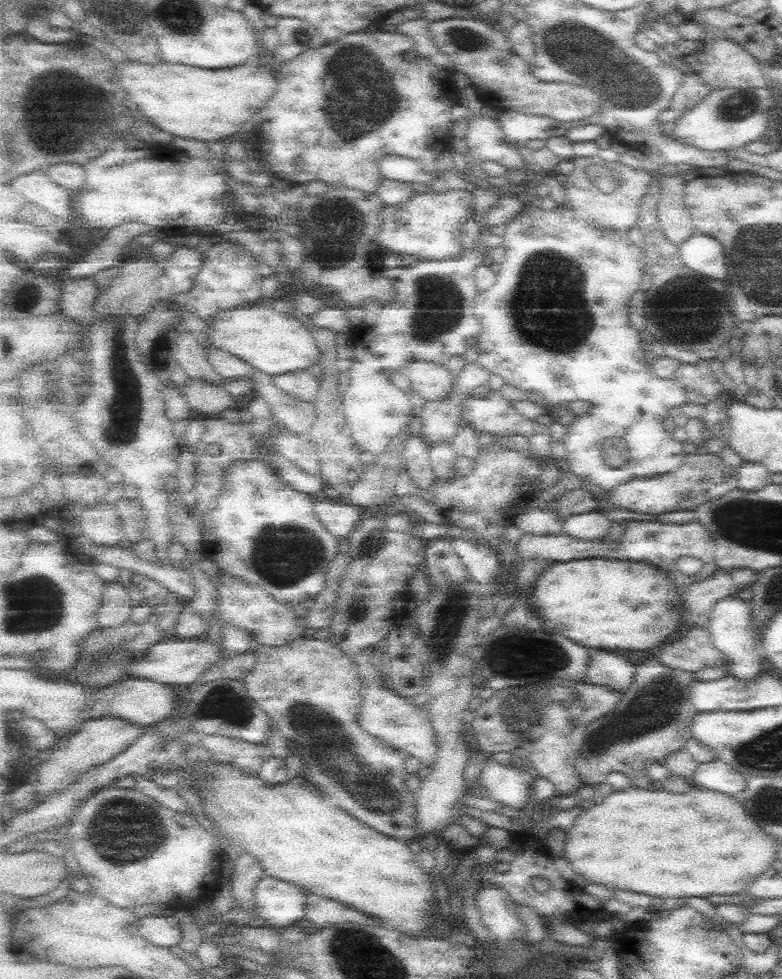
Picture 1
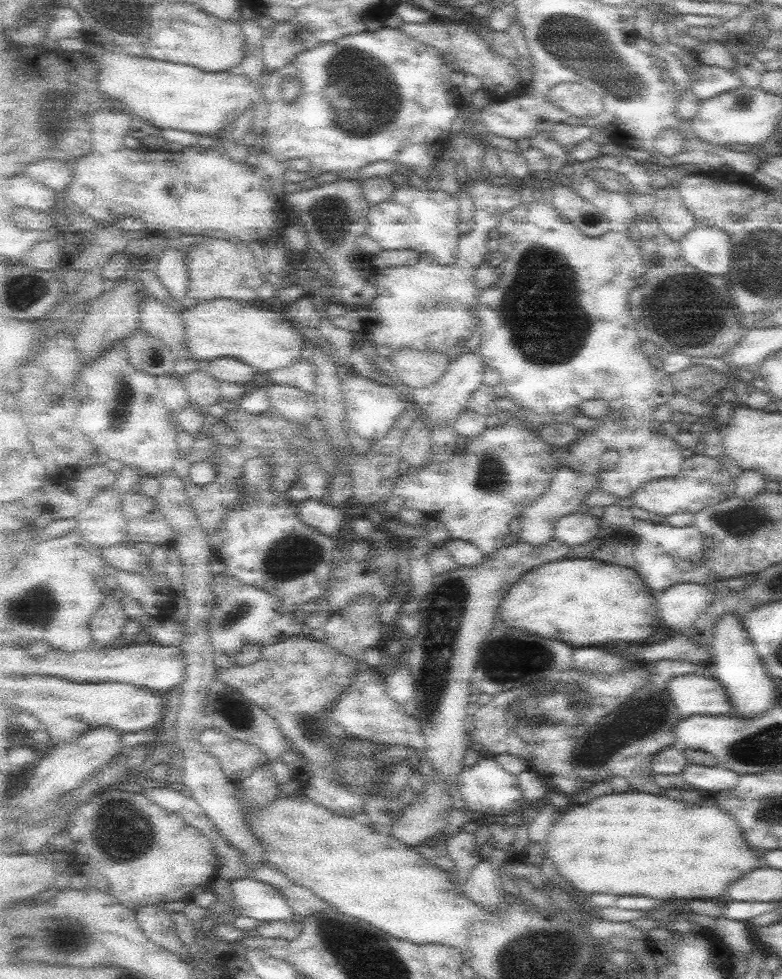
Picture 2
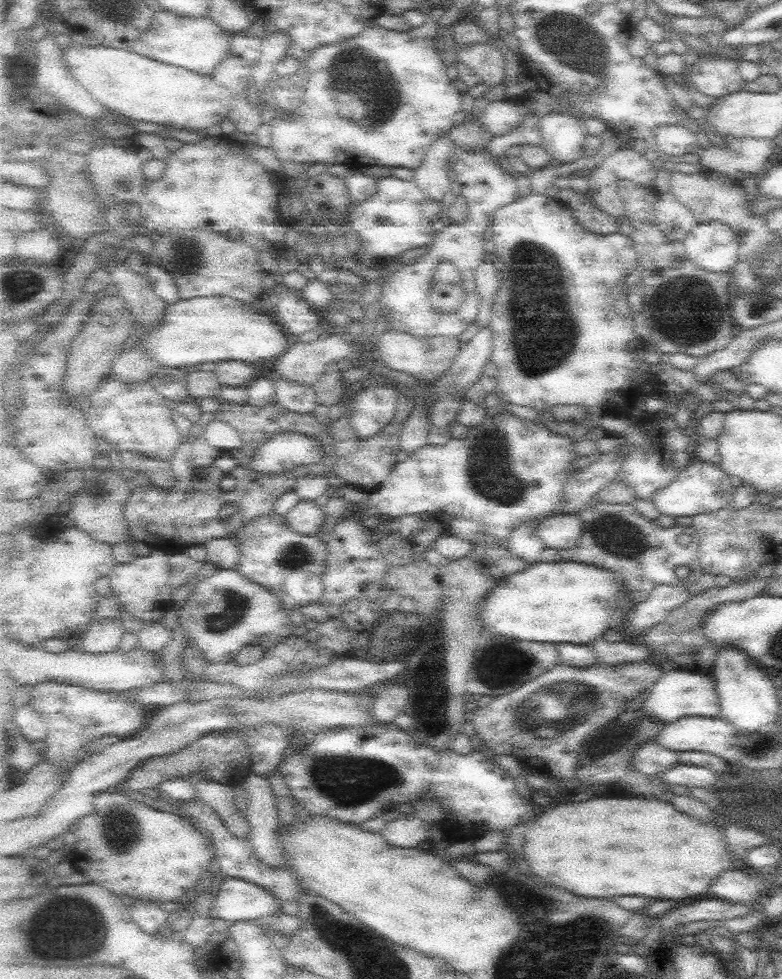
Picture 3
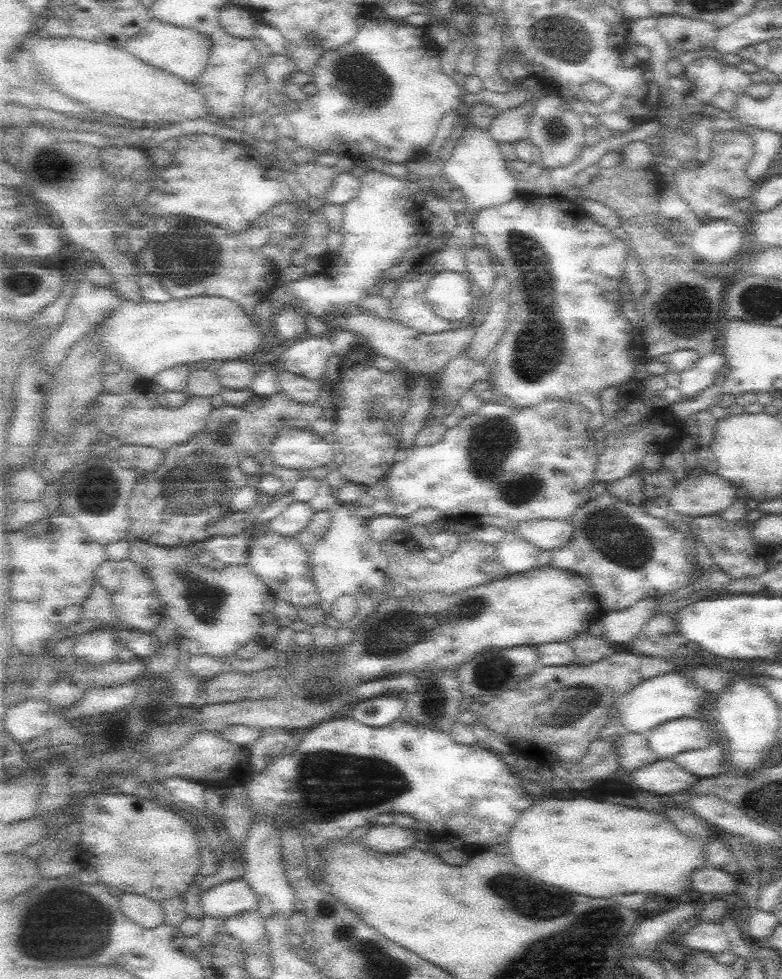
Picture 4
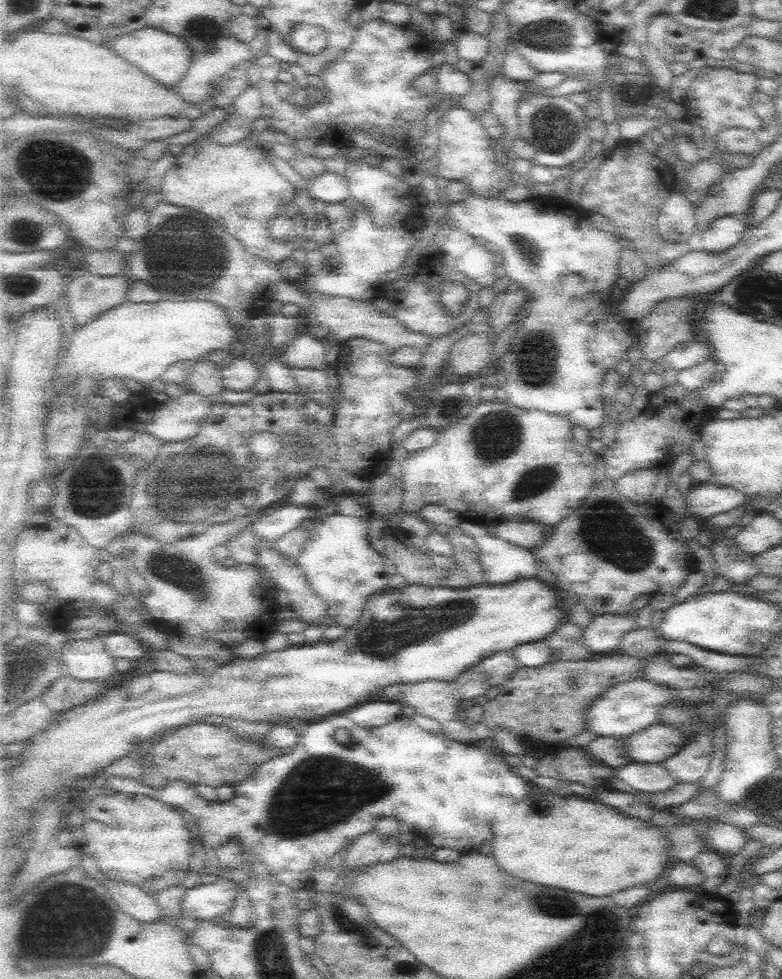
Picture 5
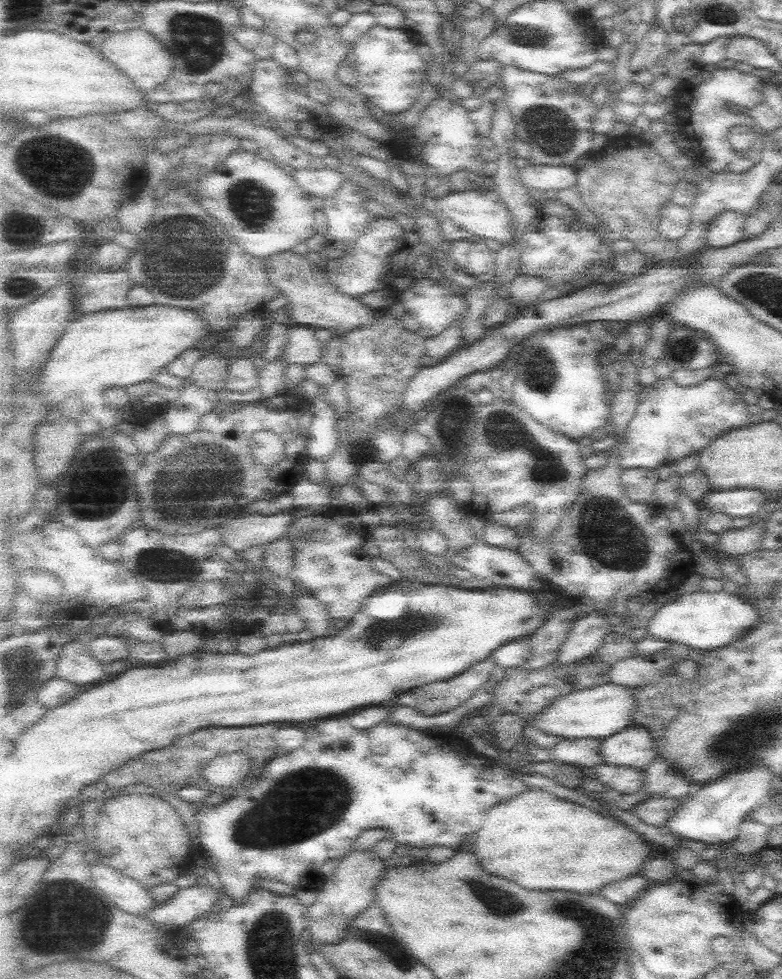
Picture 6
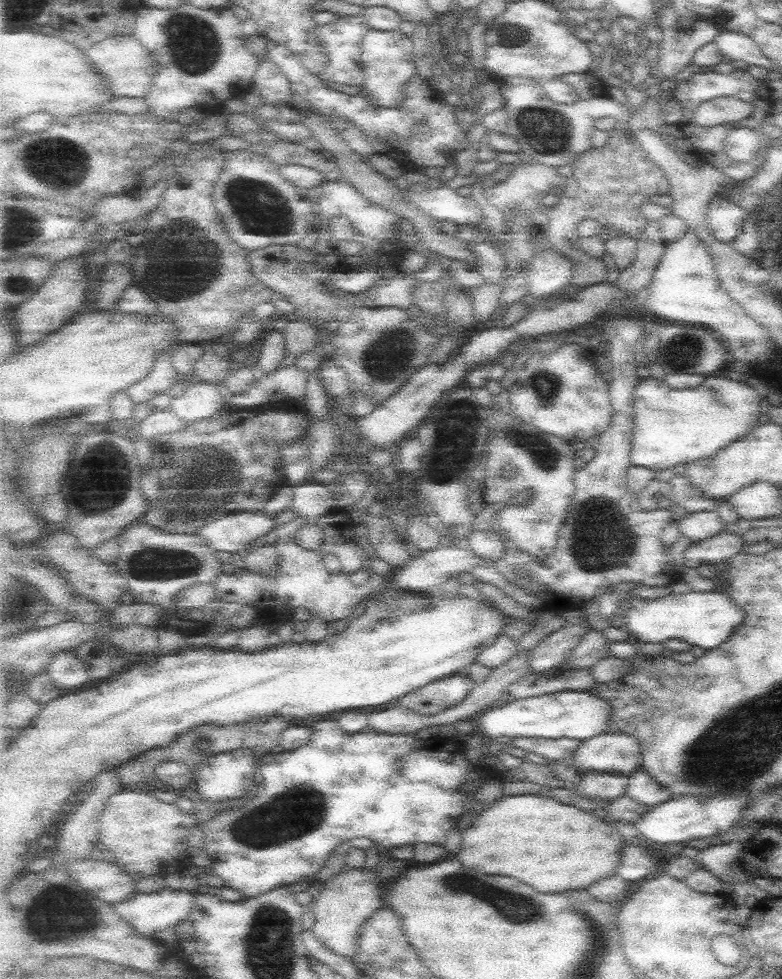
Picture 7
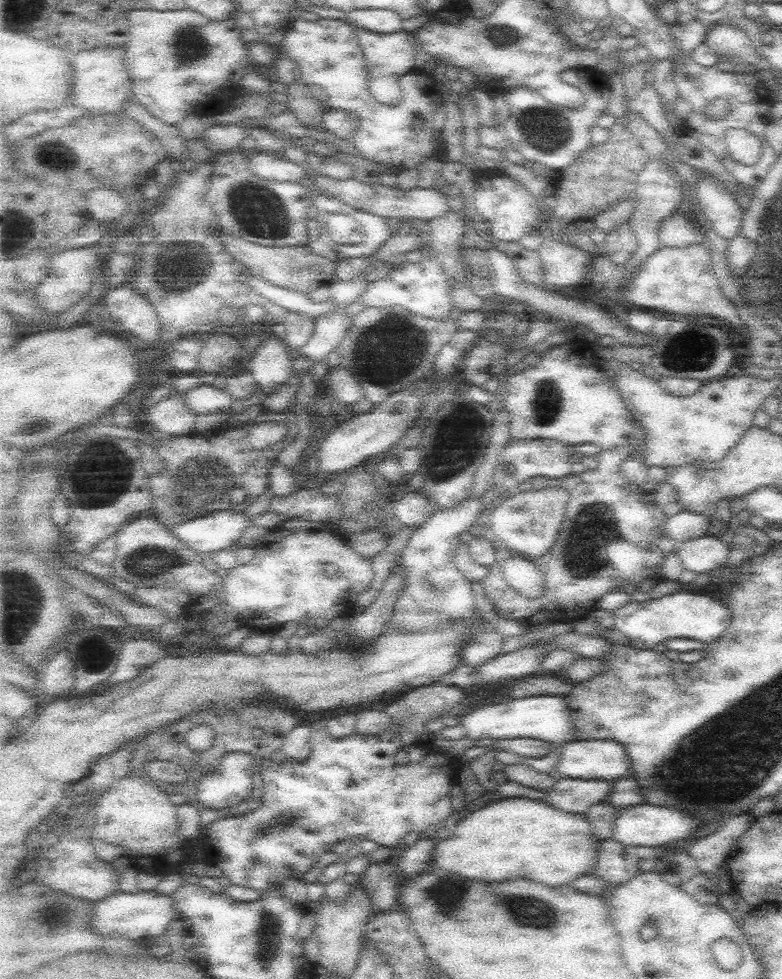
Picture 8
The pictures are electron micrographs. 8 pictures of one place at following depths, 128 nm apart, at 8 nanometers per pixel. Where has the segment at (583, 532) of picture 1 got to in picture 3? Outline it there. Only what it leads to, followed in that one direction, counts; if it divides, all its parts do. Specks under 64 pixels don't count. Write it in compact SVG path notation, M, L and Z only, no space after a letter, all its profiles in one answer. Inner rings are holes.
M577 514L550 515L538 523L537 536L550 549L566 550L578 544L582 535L582 518Z

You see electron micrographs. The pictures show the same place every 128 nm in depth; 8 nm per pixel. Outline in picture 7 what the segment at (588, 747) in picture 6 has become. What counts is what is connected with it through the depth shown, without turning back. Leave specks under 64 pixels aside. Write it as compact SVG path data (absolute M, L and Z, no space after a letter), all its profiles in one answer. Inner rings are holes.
M522 737L512 740L511 746L522 748L526 752L540 754L548 761L560 760L565 758L574 758L574 751L580 747L582 741L564 738L564 739L547 739L547 738L528 738Z

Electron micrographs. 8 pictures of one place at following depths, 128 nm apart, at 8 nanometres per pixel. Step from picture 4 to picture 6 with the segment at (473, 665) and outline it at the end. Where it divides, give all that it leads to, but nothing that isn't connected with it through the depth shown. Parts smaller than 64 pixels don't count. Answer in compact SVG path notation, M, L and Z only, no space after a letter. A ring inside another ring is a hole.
M490 655L486 660L474 664L473 667L448 680L425 684L408 692L402 692L397 696L396 702L400 706L414 708L429 717L454 710L465 704L472 695L487 684L494 667L496 662Z

